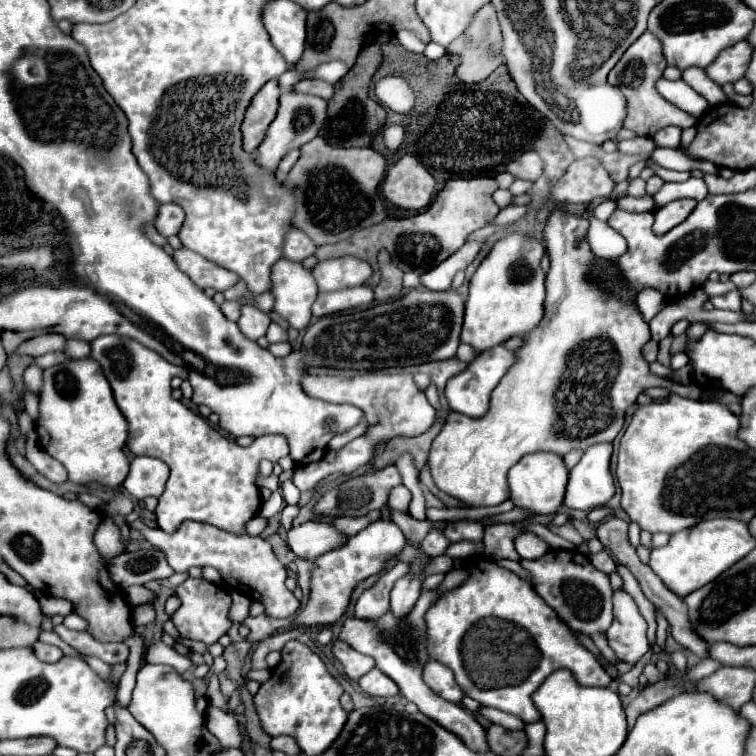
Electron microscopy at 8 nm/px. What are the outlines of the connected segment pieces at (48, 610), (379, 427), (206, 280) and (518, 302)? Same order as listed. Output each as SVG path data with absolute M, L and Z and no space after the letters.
M40 596L38 602L40 602L42 612L48 614L48 616L54 616L54 614L68 616L68 614L74 610L72 604L70 604L68 600L64 600L64 598L56 598L56 596Z
M358 372L352 378L342 378L342 376L312 376L304 374L302 380L304 392L312 398L320 398L324 402L334 402L334 404L354 404L366 414L366 432L352 442L348 442L344 448L340 448L340 456L336 456L334 462L314 462L304 466L302 470L294 472L294 484L298 490L312 490L322 478L334 472L342 474L352 474L364 464L368 464L374 456L376 446L386 444L388 440L396 436L418 436L422 432L429 430L434 424L436 410L428 402L428 399L422 392L418 392L414 380L410 374L402 372Z
M180 248L174 250L172 254L174 262L178 264L178 268L182 272L186 272L194 284L198 284L200 288L216 288L218 292L224 292L228 288L232 288L234 284L238 284L238 276L230 270L224 270L216 264L210 264L206 258L198 256L196 252L190 252L188 248Z
M512 234L494 244L470 280L462 342L476 348L476 354L500 346L512 336L528 334L544 316L546 272L540 268L544 248L522 234Z

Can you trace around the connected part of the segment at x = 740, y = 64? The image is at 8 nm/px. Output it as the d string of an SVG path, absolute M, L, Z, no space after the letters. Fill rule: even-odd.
M742 40L734 46L726 48L726 52L720 52L718 60L706 68L706 74L718 86L724 86L728 82L734 84L736 80L744 78L748 64L752 60L752 52L754 52L754 46L748 40Z

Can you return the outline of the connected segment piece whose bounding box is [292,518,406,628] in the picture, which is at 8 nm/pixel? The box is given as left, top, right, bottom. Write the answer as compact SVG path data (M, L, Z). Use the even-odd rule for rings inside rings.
M378 518L378 520L370 522L362 532L358 532L354 538L350 538L348 544L344 544L342 548L332 550L328 554L322 554L318 558L318 562L314 564L310 598L304 604L302 612L298 614L298 618L292 626L294 628L296 626L310 628L310 626L334 624L344 614L354 586L358 582L362 582L364 578L382 572L394 560L394 556L404 548L404 544L406 544L406 538L404 538L402 530L392 520Z

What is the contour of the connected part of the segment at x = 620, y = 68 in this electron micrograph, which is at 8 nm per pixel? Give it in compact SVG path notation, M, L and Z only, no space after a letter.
M644 32L620 58L620 62L610 70L608 82L616 84L624 96L628 98L628 116L624 120L624 128L630 128L638 132L640 136L654 136L654 132L666 128L666 126L677 126L686 129L693 127L698 122L688 112L682 112L674 104L668 104L656 90L656 80L662 76L666 68L666 58L662 54L662 44L652 32Z

